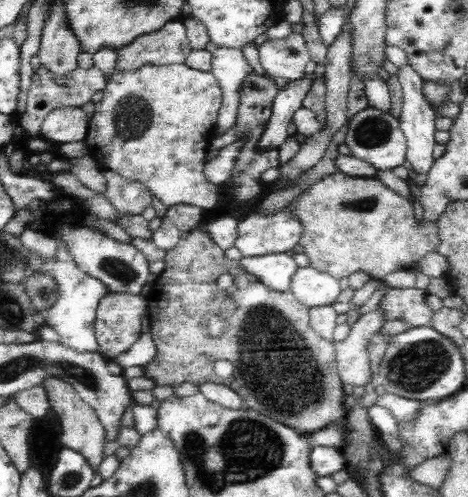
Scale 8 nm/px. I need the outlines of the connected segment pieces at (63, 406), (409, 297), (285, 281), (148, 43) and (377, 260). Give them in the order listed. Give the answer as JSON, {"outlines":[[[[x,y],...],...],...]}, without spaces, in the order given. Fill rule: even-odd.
{"outlines":[[[[47,377],[46,380],[42,380],[42,386],[46,389],[52,410],[56,412],[62,423],[61,442],[63,446],[79,452],[93,470],[97,471],[104,458],[103,450],[106,446],[106,439],[103,437],[106,436],[106,431],[96,411],[84,402],[74,387],[66,381],[57,377]]],[[[390,288],[379,302],[385,320],[403,318],[410,327],[431,325],[435,313],[426,303],[427,290]]],[[[284,252],[253,258],[243,257],[239,263],[250,275],[266,284],[267,288],[278,292],[290,291],[294,272],[298,272],[296,261]]],[[[170,21],[159,31],[139,36],[125,47],[117,48],[114,72],[138,70],[146,64],[182,64],[191,52],[183,21]]],[[[341,173],[324,176],[294,200],[294,214],[302,222],[300,243],[310,267],[326,272],[338,281],[348,279],[355,272],[365,272],[381,280],[394,272],[412,270],[412,264],[419,262],[426,254],[436,252],[436,245],[439,244],[437,223],[427,224],[426,219],[417,222],[410,200],[387,188],[377,178],[355,178]]]]}

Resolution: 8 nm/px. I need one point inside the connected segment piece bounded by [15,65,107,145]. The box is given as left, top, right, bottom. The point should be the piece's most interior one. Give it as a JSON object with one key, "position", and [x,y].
{"position":[44,95]}

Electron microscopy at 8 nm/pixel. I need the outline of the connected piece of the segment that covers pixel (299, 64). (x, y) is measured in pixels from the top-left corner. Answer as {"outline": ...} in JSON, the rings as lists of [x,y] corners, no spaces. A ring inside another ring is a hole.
{"outline":[[[292,32],[283,39],[262,39],[258,43],[257,49],[259,50],[259,61],[262,68],[264,68],[267,76],[273,78],[278,76],[278,78],[286,78],[289,81],[302,78],[304,67],[310,60],[306,41],[302,34],[298,34],[297,32]]]}

